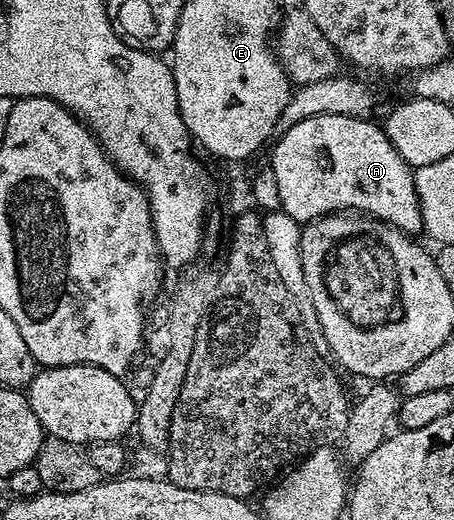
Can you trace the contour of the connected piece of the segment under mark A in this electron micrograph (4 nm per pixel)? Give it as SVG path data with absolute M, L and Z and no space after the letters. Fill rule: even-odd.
M320 113L303 119L303 123L295 123L295 127L284 130L280 136L276 138L278 141L273 149L271 168L279 182L280 210L291 219L308 223L331 213L352 211L357 215L373 217L376 221L385 221L410 235L422 232L421 203L413 182L414 170L399 155L378 122L376 125L373 119Z

